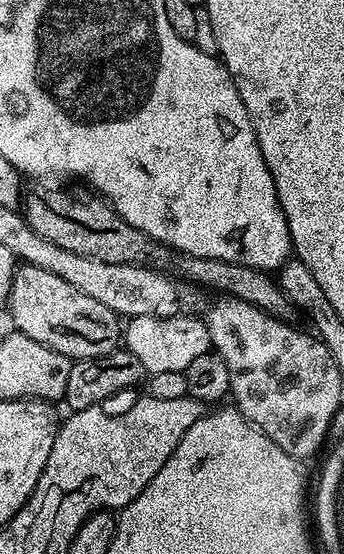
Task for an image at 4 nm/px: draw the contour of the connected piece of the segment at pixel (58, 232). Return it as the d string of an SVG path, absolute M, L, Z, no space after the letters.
M32 187L23 192L22 195L22 214L24 220L30 225L30 229L34 229L34 233L38 233L42 237L46 237L46 241L52 241L54 245L58 245L62 249L68 249L70 253L80 253L91 259L98 261L110 261L111 263L130 263L133 265L155 265L160 269L169 269L173 267L177 271L177 276L185 275L192 282L202 283L206 287L210 287L214 291L224 297L231 297L238 301L246 301L250 305L254 305L258 309L262 309L268 315L274 316L275 319L285 321L291 320L294 315L294 308L288 302L288 298L279 282L269 272L259 271L253 267L240 265L238 263L227 263L221 259L214 257L194 257L193 255L185 255L181 252L174 251L170 247L157 243L155 239L148 235L143 235L138 229L134 229L134 225L130 225L126 220L114 210L111 203L107 201L99 201L100 203L79 203L76 199L71 199L64 191L51 191L48 187Z

